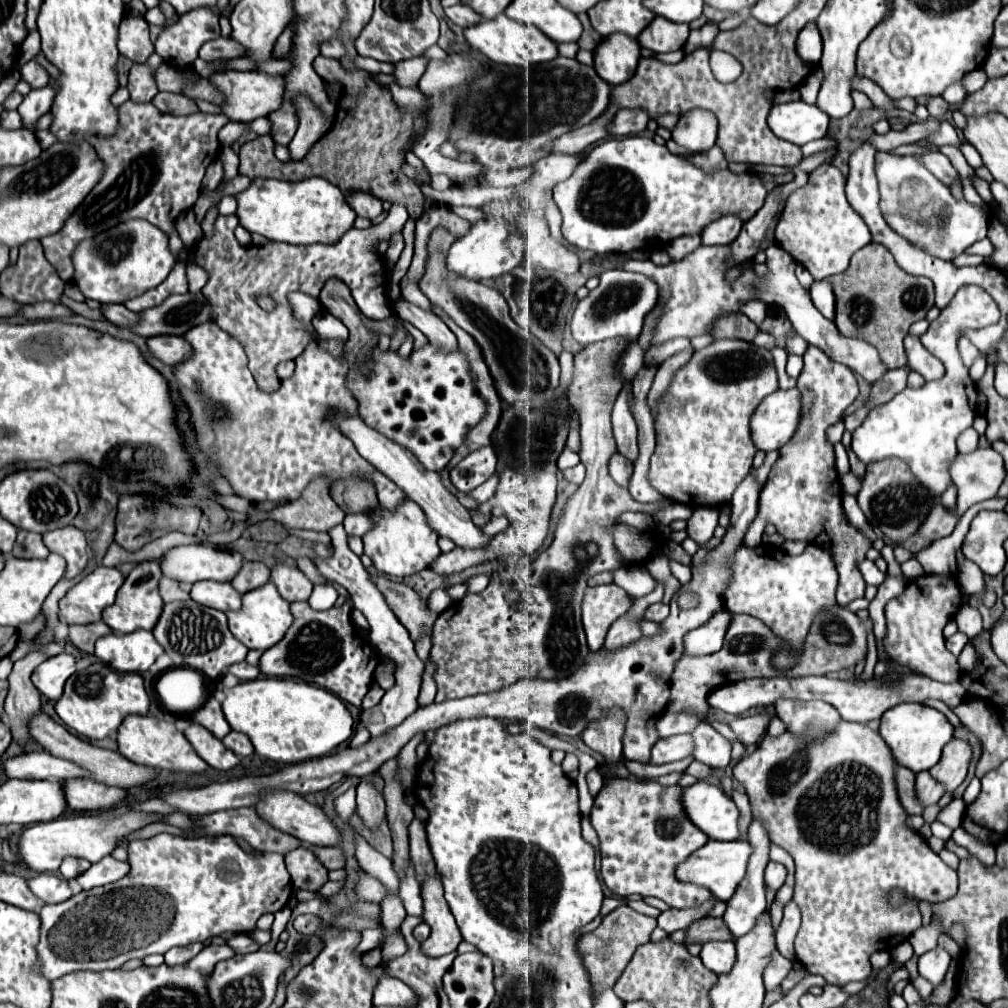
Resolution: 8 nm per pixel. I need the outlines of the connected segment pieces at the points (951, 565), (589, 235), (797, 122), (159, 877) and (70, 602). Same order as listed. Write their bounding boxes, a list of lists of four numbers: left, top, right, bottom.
[[917,499,1007,575],[553,137,765,253],[767,101,829,145],[37,833,293,981],[59,565,123,625]]

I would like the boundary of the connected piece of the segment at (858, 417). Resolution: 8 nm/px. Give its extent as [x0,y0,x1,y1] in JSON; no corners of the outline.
[845,407,869,433]

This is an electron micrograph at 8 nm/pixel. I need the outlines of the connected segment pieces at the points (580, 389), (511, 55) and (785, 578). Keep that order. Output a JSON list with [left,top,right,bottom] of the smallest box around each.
[[431,337,641,703],[465,13,559,67],[723,545,839,669]]

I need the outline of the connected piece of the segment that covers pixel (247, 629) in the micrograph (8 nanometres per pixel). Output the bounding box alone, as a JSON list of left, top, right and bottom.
[227,583,293,651]

